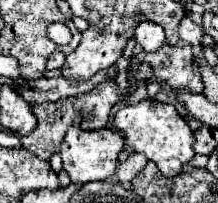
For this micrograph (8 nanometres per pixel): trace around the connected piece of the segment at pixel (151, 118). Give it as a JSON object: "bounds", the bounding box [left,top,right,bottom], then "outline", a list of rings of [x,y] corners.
{"bounds":[114,81,196,177],"outline":[[[154,81],[147,85],[148,98],[132,107],[122,107],[116,117],[114,117],[114,125],[126,133],[126,149],[120,155],[120,161],[124,161],[128,157],[130,151],[136,153],[144,153],[150,161],[154,161],[158,165],[158,169],[162,171],[164,177],[174,177],[182,171],[182,165],[186,165],[196,153],[194,153],[194,133],[188,127],[188,121],[184,117],[178,115],[178,111],[174,109],[174,105],[150,105],[148,99],[155,98],[155,94],[160,90],[158,82]]]}

